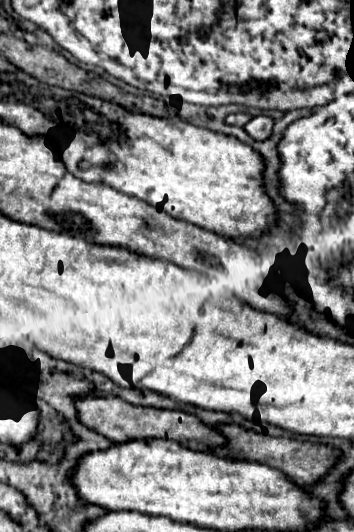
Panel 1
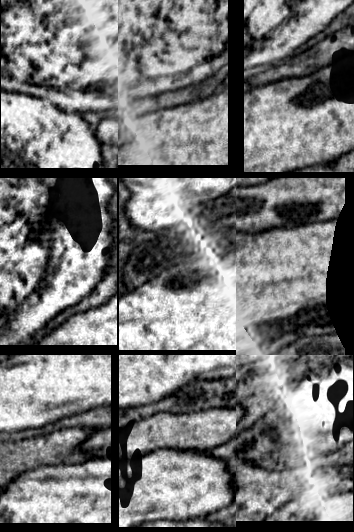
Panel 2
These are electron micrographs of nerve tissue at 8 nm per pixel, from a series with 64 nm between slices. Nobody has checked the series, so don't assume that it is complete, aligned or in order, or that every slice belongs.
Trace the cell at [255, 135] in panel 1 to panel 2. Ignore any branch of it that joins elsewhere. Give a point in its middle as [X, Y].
[109, 132]

